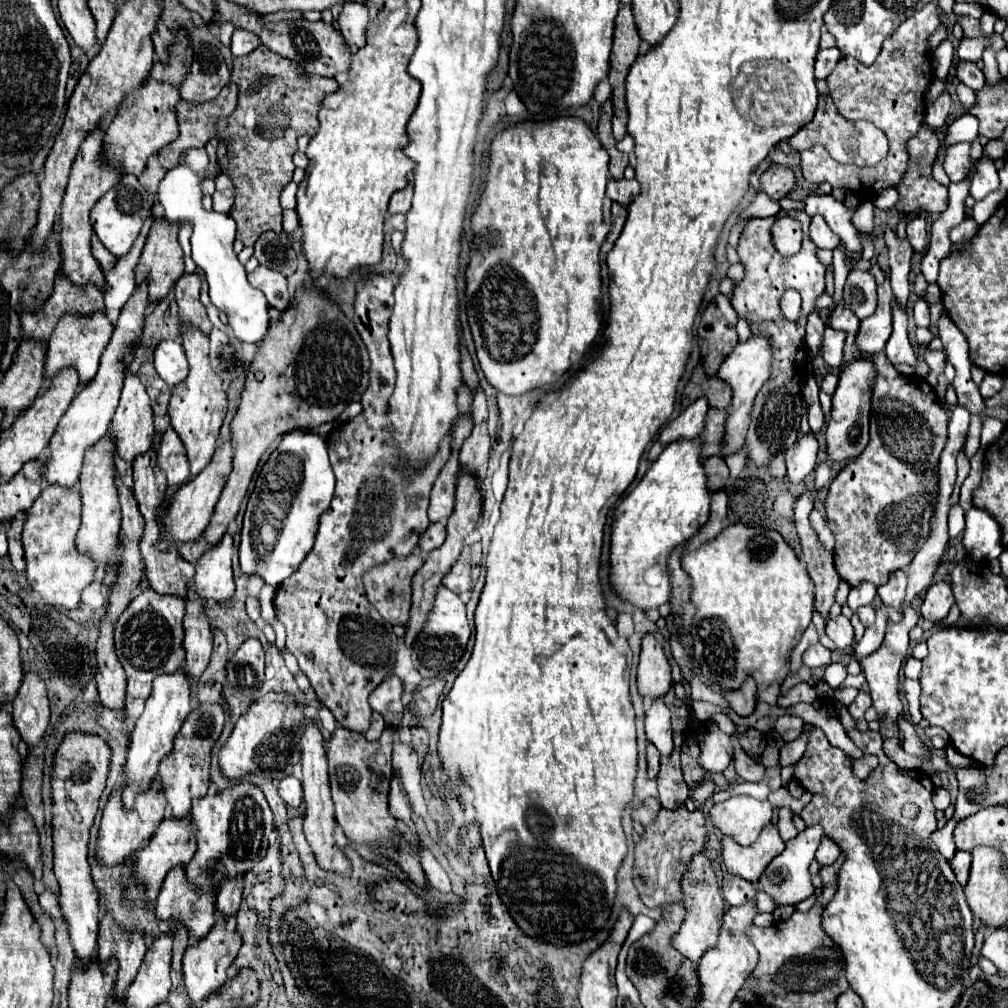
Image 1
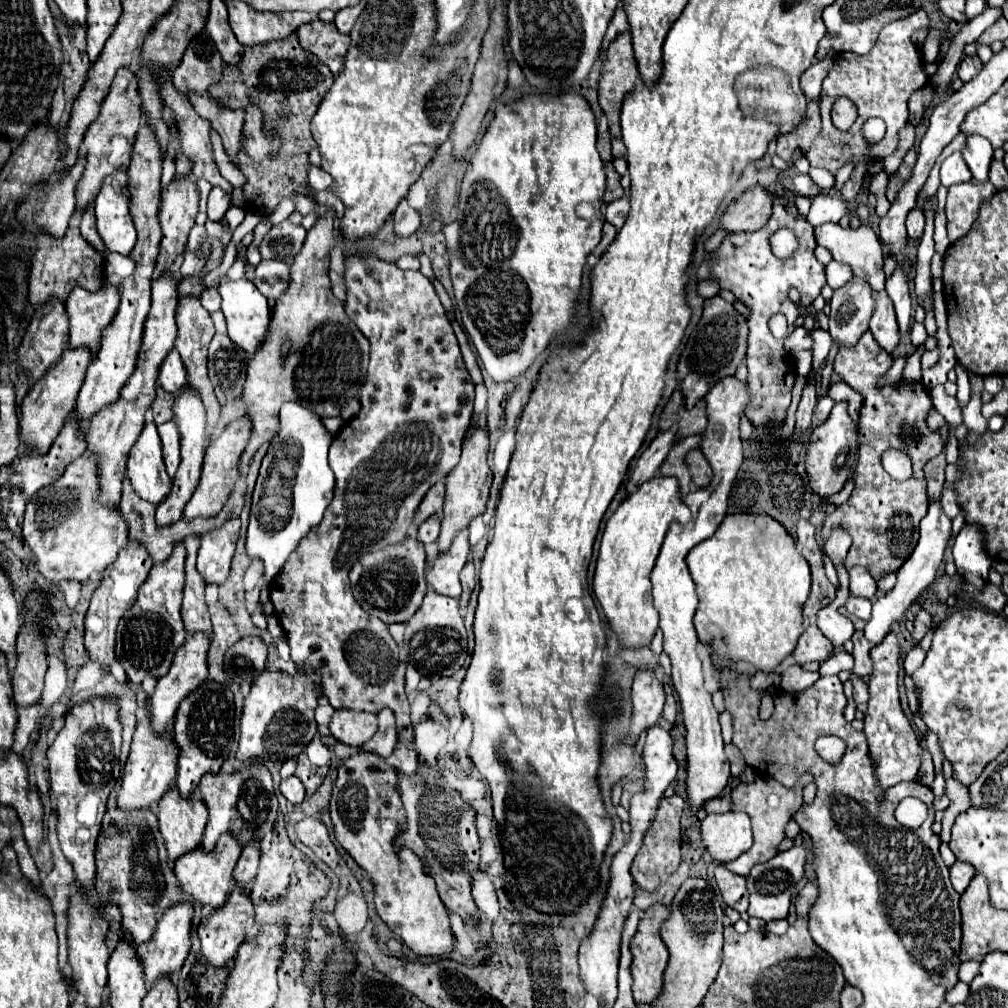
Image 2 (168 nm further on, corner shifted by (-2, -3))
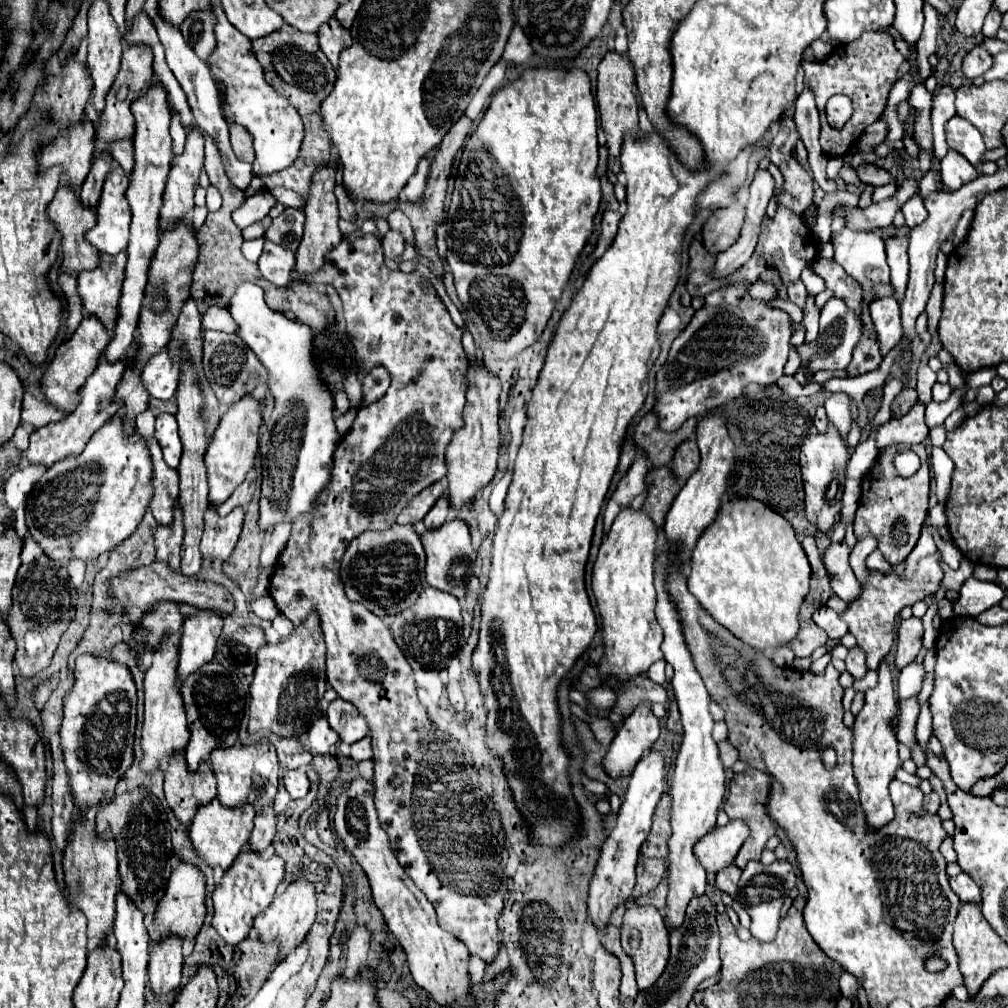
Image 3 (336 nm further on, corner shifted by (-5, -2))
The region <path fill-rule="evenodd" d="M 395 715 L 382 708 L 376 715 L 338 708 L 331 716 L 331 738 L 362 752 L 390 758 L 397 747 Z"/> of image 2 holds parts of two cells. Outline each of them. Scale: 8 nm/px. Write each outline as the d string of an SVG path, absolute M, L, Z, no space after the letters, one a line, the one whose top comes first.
M338 708L331 716L329 730L331 738L355 749L377 732L378 716L361 711Z
M382 708L376 716L378 716L377 732L365 743L359 745L358 749L388 759L398 745L396 717L389 708Z

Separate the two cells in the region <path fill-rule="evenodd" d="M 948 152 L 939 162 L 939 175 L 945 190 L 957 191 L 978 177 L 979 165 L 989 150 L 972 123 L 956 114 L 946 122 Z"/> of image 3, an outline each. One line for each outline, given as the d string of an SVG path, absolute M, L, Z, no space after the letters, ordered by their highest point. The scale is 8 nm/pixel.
M956 114L946 122L945 135L949 149L953 149L964 156L972 166L979 168L983 164L982 159L989 150L980 134L980 131L972 126L972 123L961 119Z
M953 149L948 152L939 162L939 175L945 190L957 191L965 183L973 181L978 177L979 168L972 166L971 163L960 153Z

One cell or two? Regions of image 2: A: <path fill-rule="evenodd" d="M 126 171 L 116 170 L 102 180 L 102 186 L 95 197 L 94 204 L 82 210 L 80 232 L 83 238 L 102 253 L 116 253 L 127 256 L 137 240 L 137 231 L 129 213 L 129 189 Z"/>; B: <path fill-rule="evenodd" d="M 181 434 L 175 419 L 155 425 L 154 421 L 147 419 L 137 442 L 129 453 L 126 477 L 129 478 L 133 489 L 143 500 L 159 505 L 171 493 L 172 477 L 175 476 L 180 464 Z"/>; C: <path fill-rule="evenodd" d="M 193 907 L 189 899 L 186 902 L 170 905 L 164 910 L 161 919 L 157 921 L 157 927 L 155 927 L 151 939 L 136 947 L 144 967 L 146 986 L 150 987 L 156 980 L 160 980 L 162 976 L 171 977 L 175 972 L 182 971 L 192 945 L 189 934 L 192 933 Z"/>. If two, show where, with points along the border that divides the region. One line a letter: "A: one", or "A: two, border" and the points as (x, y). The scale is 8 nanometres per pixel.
A: two, border (94, 204), (96, 231), (107, 251)
B: two, border (157, 425), (156, 432), (161, 445), (162, 460), (166, 472), (171, 477)
C: one

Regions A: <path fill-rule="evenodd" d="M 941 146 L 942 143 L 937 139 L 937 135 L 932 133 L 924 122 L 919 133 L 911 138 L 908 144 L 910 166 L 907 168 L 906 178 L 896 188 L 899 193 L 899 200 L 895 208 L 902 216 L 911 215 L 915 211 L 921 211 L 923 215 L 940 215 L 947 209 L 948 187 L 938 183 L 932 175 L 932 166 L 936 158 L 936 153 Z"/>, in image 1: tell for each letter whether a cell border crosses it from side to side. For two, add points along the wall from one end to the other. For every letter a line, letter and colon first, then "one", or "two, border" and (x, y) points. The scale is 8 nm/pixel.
A: one

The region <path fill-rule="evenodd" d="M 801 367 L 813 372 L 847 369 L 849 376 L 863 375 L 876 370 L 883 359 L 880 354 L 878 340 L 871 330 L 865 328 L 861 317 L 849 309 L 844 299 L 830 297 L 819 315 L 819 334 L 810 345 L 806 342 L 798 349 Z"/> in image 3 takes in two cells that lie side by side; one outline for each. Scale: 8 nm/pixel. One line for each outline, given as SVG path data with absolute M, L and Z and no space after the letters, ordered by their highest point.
M838 296L830 297L830 300L822 307L819 315L818 337L810 345L805 342L797 349L802 361L801 367L804 369L809 368L813 372L818 372L822 369L832 369L832 371L847 369L852 361L857 343L861 341L863 328L863 320L853 309L848 308L844 299Z
M863 328L861 341L854 349L852 361L847 367L849 376L863 375L876 370L882 361L876 335L868 328Z

